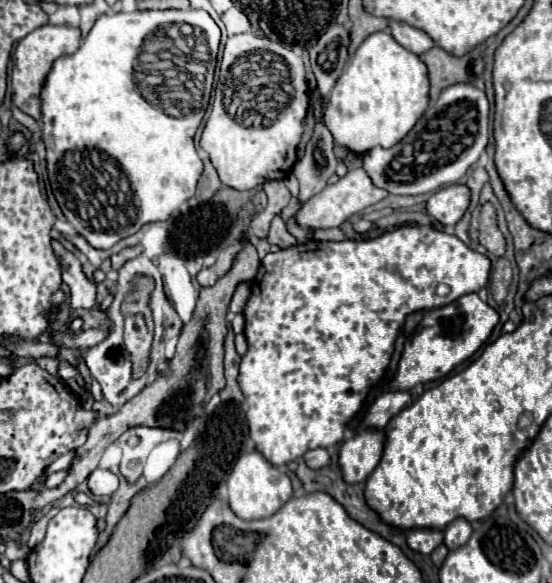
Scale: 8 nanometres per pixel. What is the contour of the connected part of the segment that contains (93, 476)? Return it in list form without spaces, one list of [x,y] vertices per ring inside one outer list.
[[[97,467],[93,473],[89,473],[89,477],[87,477],[87,487],[89,487],[89,491],[91,491],[93,495],[109,497],[111,493],[117,491],[119,479],[117,479],[111,471]]]

